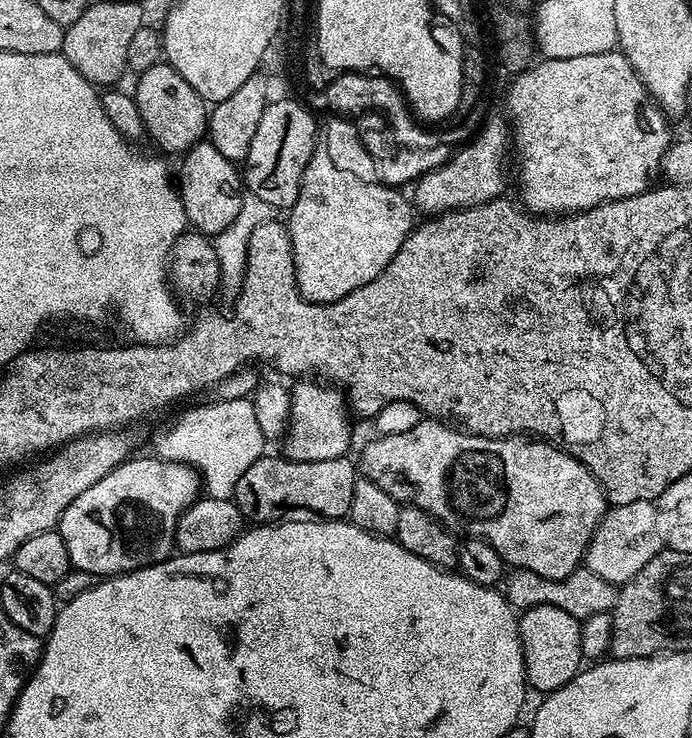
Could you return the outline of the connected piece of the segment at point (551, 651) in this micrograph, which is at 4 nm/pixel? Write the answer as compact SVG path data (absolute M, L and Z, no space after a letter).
M534 606L519 613L520 641L524 655L524 679L527 687L539 694L547 694L566 686L582 671L581 621L558 606Z

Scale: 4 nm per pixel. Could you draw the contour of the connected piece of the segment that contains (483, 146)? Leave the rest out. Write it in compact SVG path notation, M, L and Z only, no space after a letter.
M503 115L500 116L485 119L475 133L477 136L465 148L457 152L455 149L445 164L415 181L414 208L417 213L425 212L425 217L435 218L445 212L455 212L457 208L478 206L505 195L504 159L510 145L510 124Z

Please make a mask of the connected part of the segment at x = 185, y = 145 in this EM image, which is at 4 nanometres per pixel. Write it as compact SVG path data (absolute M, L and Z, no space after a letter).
M161 62L150 66L150 70L139 73L137 80L140 81L134 87L134 95L138 114L142 114L147 139L152 139L161 148L161 153L183 154L205 139L209 105L196 93L194 86L182 78L182 74L175 72L168 63Z

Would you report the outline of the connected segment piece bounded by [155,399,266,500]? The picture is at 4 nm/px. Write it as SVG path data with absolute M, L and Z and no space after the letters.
M247 399L214 402L202 414L200 420L186 416L156 440L155 455L159 459L178 461L195 468L205 493L212 497L231 499L236 492L238 479L265 453L266 441L261 427L244 436L244 403Z

